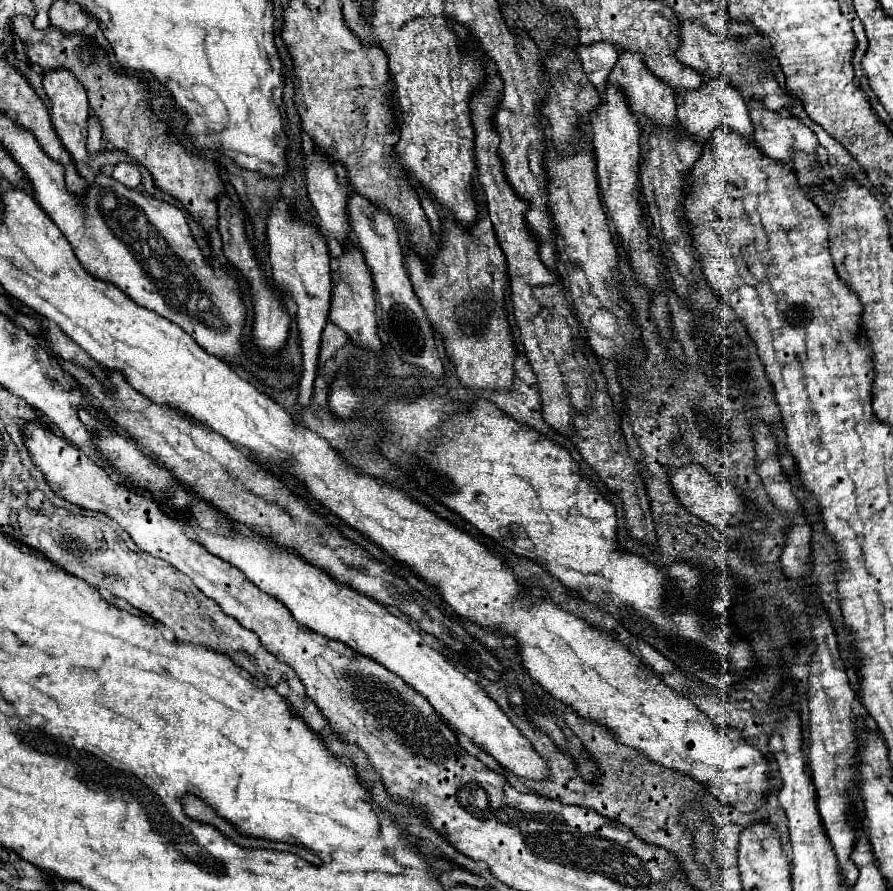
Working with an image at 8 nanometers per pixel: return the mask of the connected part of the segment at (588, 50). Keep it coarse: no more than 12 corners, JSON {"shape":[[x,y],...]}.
{"shape":[[605,42],[579,46],[589,80],[605,98],[617,50]]}

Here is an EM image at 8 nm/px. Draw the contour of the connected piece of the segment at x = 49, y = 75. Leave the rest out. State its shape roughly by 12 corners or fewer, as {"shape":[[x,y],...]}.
{"shape":[[45,72],[51,122],[75,162],[89,162],[87,92],[71,72]]}

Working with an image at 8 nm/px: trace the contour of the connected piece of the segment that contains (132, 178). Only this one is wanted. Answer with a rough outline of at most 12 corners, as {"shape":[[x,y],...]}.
{"shape":[[131,162],[117,164],[111,178],[131,190],[141,186],[141,174]]}

